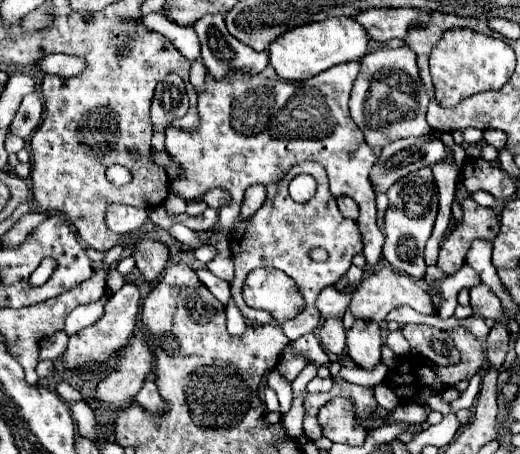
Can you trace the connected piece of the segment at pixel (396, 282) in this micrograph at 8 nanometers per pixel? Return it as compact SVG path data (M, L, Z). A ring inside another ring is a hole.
M380 268L374 274L370 274L368 278L364 278L364 282L360 284L360 288L354 290L352 302L350 302L350 312L354 314L354 318L366 318L366 320L374 320L374 322L382 322L386 318L386 314L398 306L412 306L414 310L422 312L422 314L432 314L432 298L430 294L410 276L404 276L392 268Z

